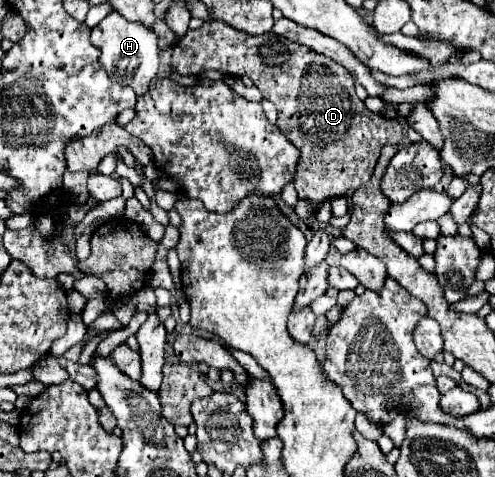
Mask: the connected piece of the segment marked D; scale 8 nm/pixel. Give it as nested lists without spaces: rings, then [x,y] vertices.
[[[209,20],[201,28],[189,30],[179,40],[179,44],[173,48],[171,68],[177,74],[203,74],[207,70],[219,70],[221,74],[249,76],[253,80],[253,84],[263,92],[263,98],[275,104],[279,112],[279,118],[277,118],[279,130],[301,152],[297,162],[297,172],[295,172],[295,188],[299,198],[323,202],[329,198],[345,196],[347,190],[355,190],[367,184],[373,176],[381,148],[385,144],[399,144],[403,138],[403,128],[397,120],[385,120],[385,116],[373,114],[371,110],[367,110],[365,102],[359,100],[355,94],[355,84],[351,74],[341,64],[337,64],[335,60],[329,60],[327,56],[321,56],[319,52],[313,52],[311,48],[289,42],[273,32],[265,32],[261,36],[249,36],[247,32],[237,32],[229,28],[229,24],[221,20]]]

